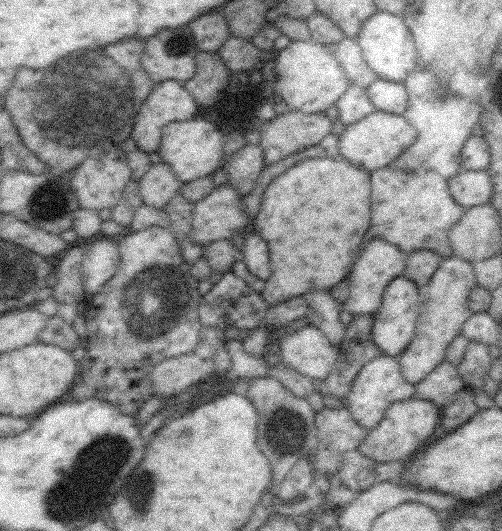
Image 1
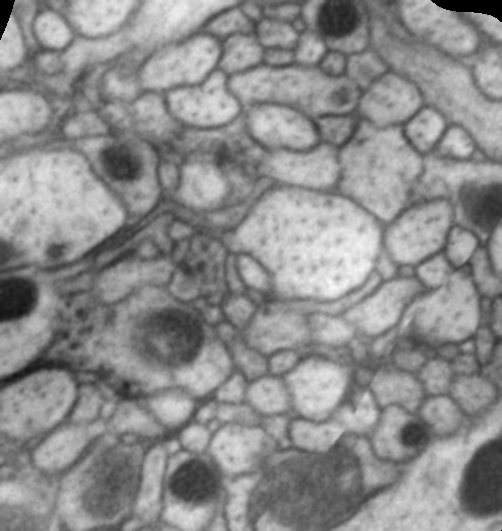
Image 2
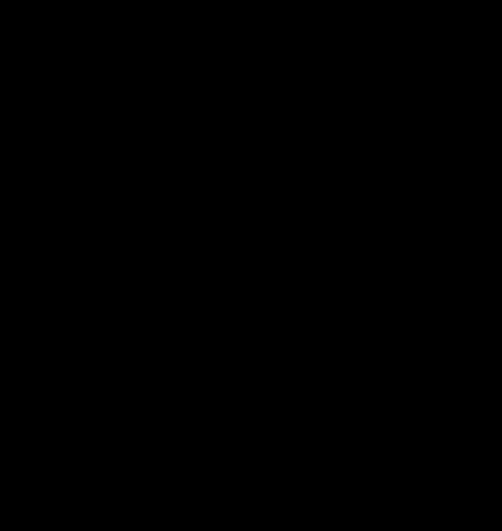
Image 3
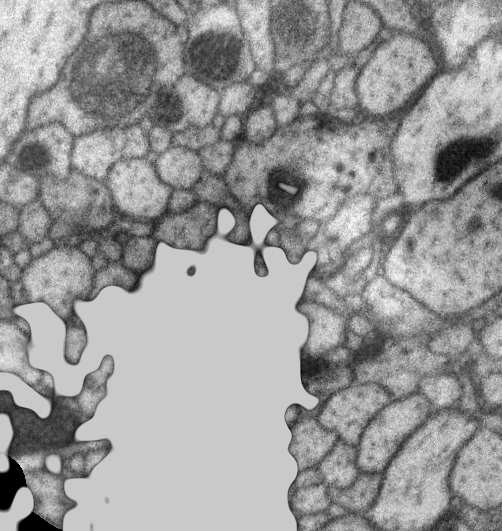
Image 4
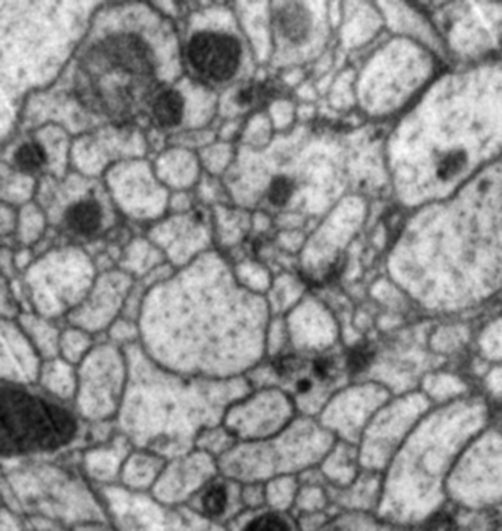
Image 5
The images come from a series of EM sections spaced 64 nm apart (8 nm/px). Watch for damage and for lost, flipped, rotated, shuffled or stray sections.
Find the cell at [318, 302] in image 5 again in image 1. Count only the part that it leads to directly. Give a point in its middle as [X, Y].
[307, 350]

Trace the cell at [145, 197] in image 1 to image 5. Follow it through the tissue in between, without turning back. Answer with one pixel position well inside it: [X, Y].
[177, 168]

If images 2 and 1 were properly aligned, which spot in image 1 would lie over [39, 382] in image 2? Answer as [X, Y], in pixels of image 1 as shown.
[53, 384]

